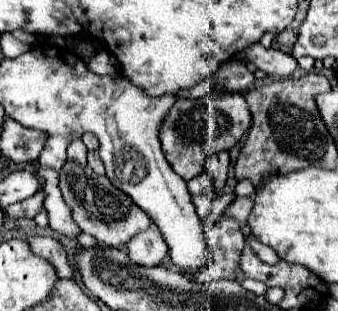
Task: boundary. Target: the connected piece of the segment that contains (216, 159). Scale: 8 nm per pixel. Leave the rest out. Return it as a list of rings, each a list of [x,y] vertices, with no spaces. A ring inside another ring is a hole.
[[[217,153],[207,157],[205,171],[211,171],[213,175],[213,189],[221,191],[227,183],[227,173],[229,173],[229,153]]]

